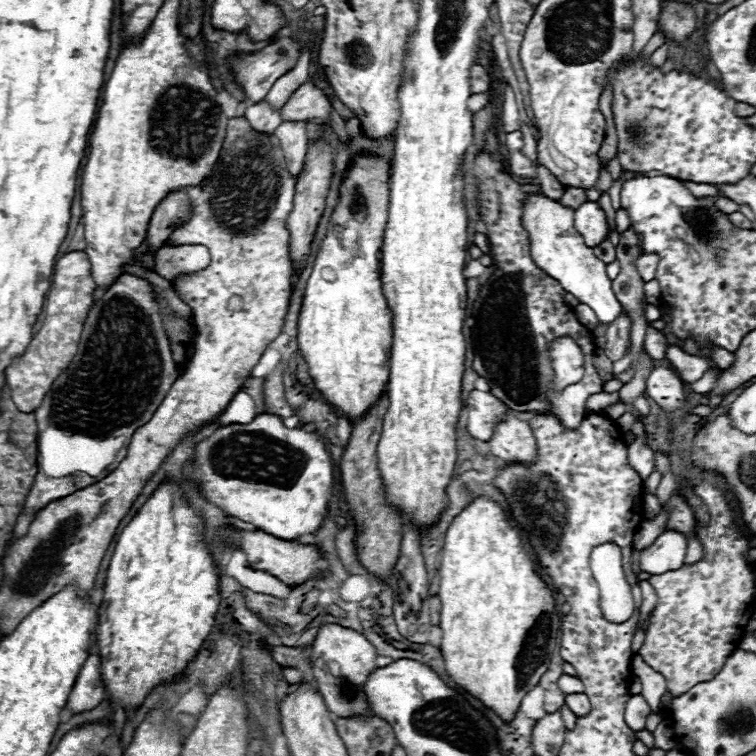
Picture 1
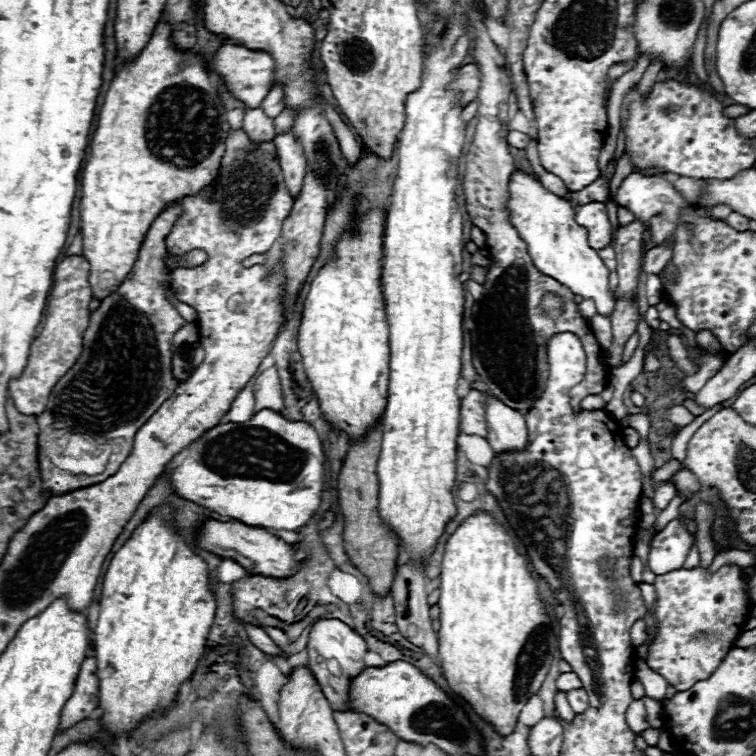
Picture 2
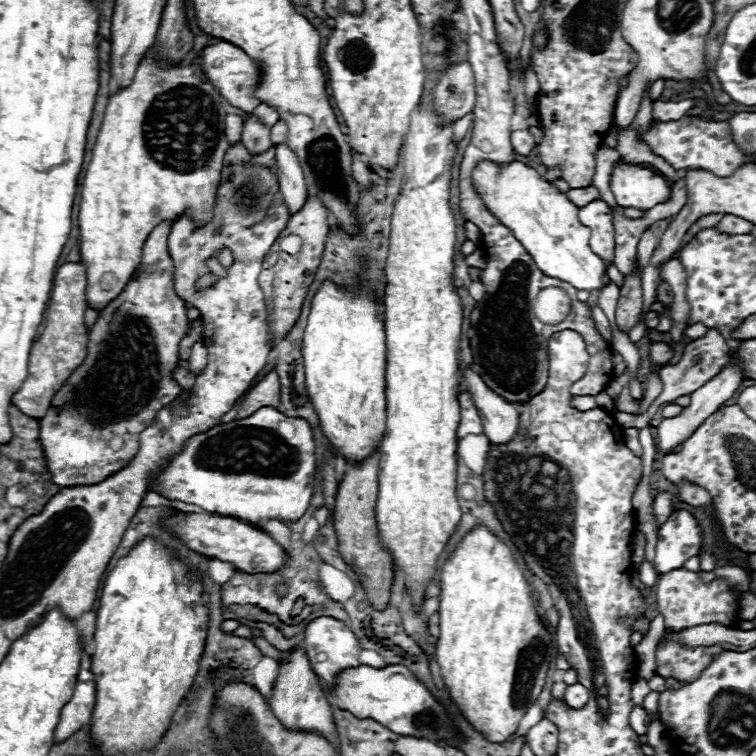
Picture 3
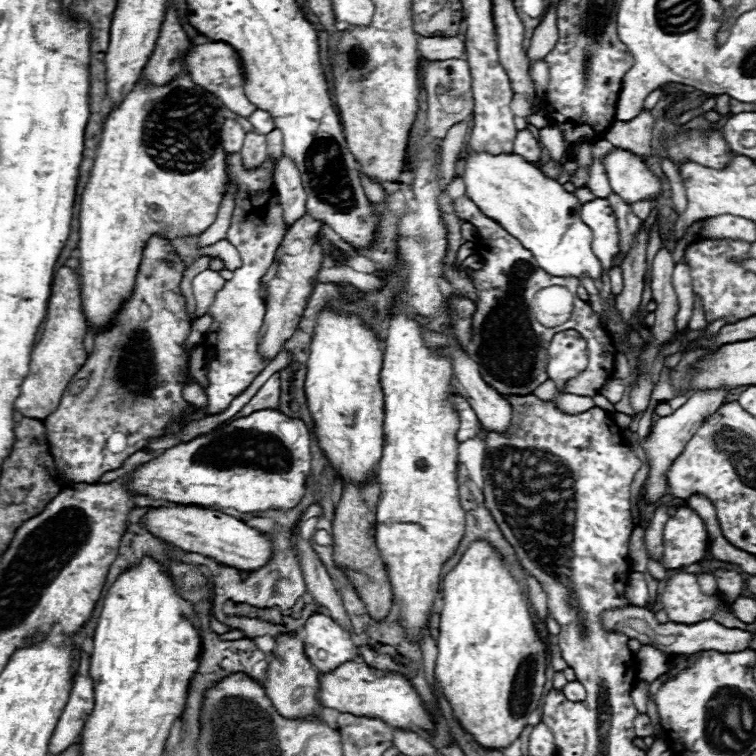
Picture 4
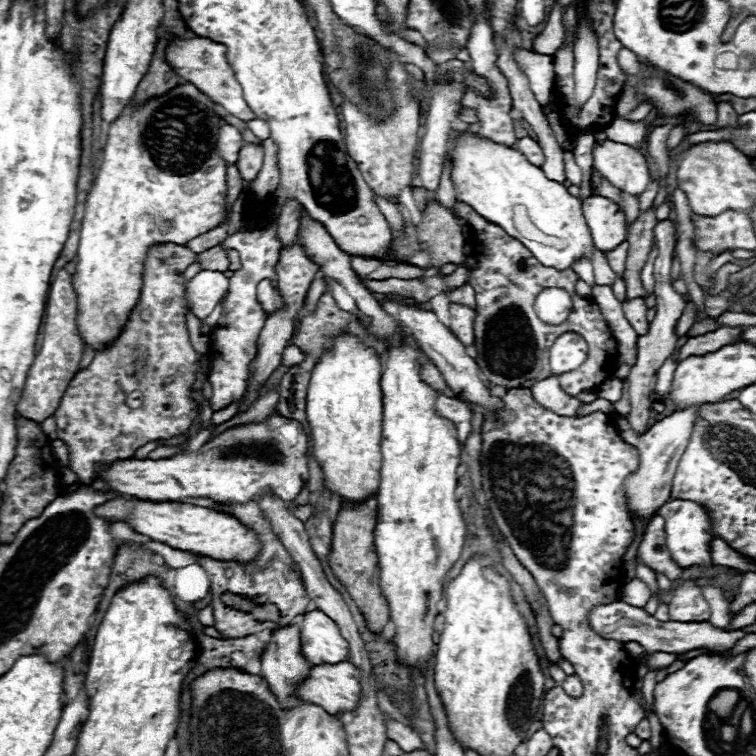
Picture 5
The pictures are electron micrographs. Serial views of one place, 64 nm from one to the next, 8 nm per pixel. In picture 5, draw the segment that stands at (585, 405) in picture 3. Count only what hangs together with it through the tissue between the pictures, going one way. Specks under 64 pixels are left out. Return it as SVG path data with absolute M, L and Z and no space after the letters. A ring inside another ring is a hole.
M546 378L538 384L532 386L532 394L538 400L538 404L550 408L552 412L560 414L560 416L574 416L578 412L580 406L584 406L584 402L580 402L578 398L566 394L560 384L558 378Z

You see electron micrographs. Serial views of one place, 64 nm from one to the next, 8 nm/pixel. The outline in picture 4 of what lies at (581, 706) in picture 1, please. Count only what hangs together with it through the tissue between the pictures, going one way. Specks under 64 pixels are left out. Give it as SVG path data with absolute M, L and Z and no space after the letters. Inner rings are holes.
M578 680L568 682L562 692L564 692L564 696L566 696L570 702L582 702L582 700L586 700L586 690L582 688L582 684L580 684Z

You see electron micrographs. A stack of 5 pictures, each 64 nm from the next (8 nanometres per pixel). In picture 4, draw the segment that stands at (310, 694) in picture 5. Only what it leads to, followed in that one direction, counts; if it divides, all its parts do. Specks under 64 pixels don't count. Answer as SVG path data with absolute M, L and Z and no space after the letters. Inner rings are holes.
M346 662L328 674L320 674L320 702L326 708L334 708L338 712L354 712L354 716L378 716L386 720L392 728L402 730L418 730L432 732L434 716L424 706L416 688L406 680L400 672L376 672L360 662Z

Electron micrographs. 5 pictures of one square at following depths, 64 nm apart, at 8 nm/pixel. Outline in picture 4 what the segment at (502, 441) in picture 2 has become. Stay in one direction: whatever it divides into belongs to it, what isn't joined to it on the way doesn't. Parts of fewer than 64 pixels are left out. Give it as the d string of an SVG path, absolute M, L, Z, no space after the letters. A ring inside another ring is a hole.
M426 334L424 338L426 338L428 344L434 344L434 346L448 346L448 348L450 348L450 354L452 354L452 360L454 360L454 362L452 362L452 364L454 364L452 386L454 386L456 394L464 396L464 398L470 402L470 406L474 408L474 412L476 412L476 416L478 416L482 428L488 430L488 432L498 432L498 434L508 432L508 428L510 428L510 424L512 424L512 408L510 408L508 400L506 400L504 396L500 396L494 388L490 388L490 386L482 380L476 362L474 362L468 354L462 352L460 344L458 344L454 338L448 338L448 336L444 336L444 334Z

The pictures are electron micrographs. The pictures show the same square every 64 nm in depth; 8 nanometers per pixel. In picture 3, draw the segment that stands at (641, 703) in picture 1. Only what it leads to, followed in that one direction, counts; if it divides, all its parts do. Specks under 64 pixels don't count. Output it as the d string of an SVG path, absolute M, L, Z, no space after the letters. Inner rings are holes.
M632 706L632 712L630 712L630 726L636 734L644 734L648 730L648 714L642 706Z

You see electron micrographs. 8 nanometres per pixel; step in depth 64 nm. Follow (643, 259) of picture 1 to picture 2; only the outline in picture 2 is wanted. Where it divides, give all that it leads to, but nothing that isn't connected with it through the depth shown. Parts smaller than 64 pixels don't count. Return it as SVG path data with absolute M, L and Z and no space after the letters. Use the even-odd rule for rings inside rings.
M656 246L656 248L650 248L650 252L646 252L646 256L644 256L642 272L644 272L646 276L658 274L658 272L664 268L664 264L668 262L670 254L672 254L672 250L670 250L668 246Z

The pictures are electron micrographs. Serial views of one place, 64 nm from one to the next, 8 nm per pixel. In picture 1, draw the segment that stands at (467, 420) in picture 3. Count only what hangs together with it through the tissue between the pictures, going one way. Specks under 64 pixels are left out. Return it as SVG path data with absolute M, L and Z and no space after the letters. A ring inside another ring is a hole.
M472 390L464 408L464 414L468 414L466 428L474 438L488 442L494 428L504 420L506 412L506 404L502 404L502 400L498 400L494 394Z

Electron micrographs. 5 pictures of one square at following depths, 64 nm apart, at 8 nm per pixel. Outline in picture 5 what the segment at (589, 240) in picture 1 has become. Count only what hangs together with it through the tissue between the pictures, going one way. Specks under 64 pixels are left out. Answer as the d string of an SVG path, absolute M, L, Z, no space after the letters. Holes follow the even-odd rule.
M590 196L582 200L582 216L592 232L594 246L608 254L628 236L624 214L614 202L604 196Z

